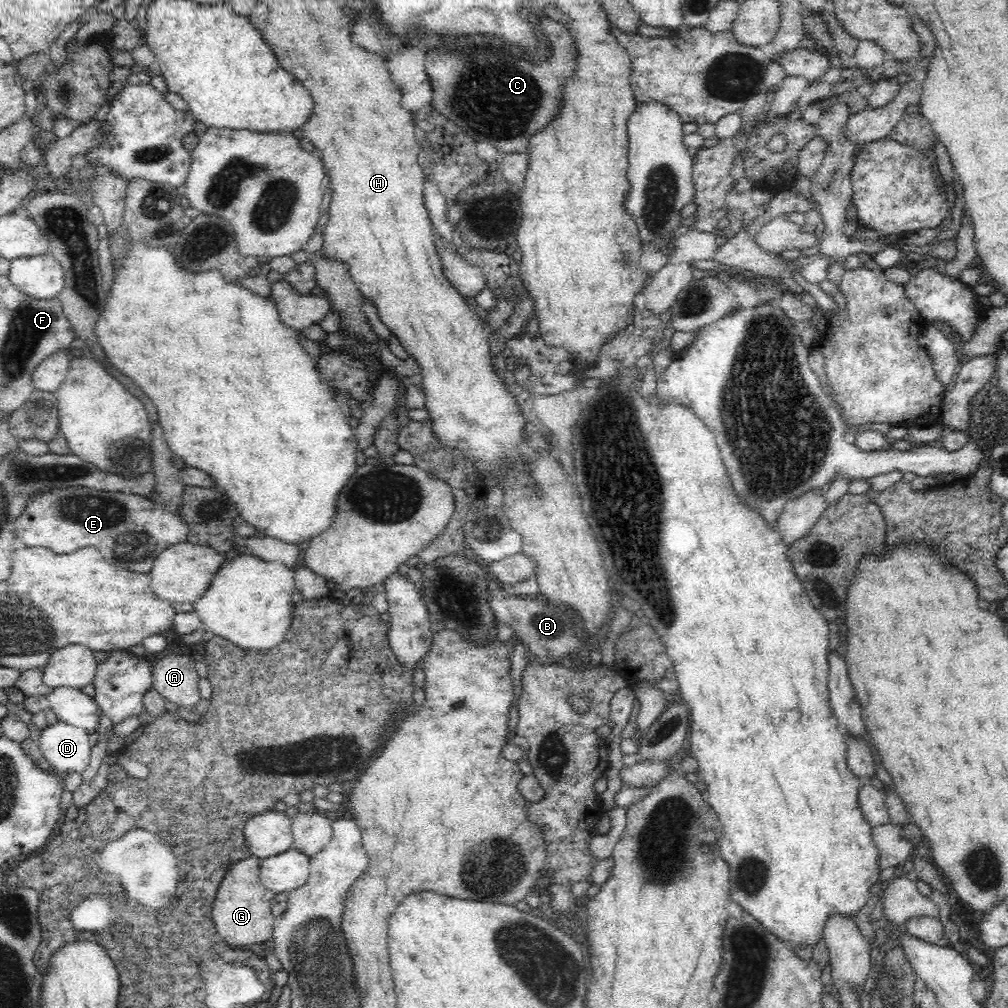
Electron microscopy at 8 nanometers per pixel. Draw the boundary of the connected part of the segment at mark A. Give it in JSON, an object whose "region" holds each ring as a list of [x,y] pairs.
{"region":[[[188,655],[158,656],[154,665],[154,689],[167,701],[193,711],[202,700],[195,670],[196,658]]]}

